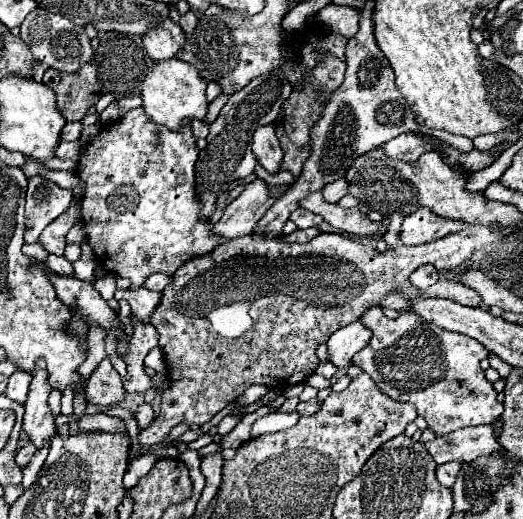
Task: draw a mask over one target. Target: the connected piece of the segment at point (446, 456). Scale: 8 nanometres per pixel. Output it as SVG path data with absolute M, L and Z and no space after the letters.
M469 426L459 428L447 436L439 436L425 444L427 452L437 464L445 462L473 462L479 456L489 456L499 450L499 442L493 434L493 426Z

